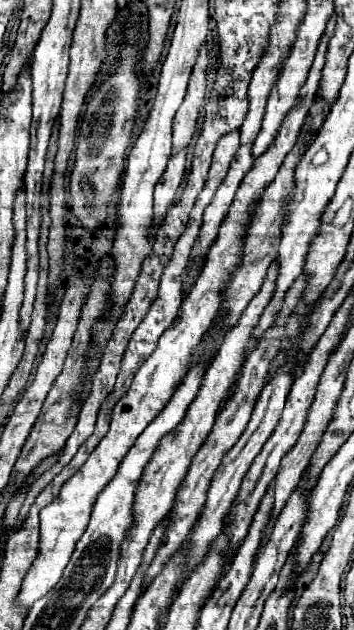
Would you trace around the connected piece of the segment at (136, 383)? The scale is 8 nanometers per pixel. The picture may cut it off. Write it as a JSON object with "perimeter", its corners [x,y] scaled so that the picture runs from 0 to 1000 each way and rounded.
{"perimeter":[[[941,27],[929,30],[918,59],[907,62],[907,71],[895,78],[895,87],[890,87],[884,106],[873,113],[867,132],[850,141],[845,160],[816,176],[816,186],[805,186],[805,198],[794,198],[794,211],[782,214],[782,230],[771,230],[771,237],[760,237],[760,243],[749,243],[749,249],[726,249],[726,256],[715,259],[715,268],[692,278],[692,287],[681,287],[681,294],[669,300],[669,310],[664,310],[664,316],[647,329],[647,338],[641,338],[636,351],[624,354],[619,376],[590,395],[590,405],[585,405],[585,414],[568,427],[568,437],[556,440],[545,459],[511,478],[506,510],[494,510],[455,532],[455,541],[449,541],[444,554],[398,579],[381,602],[370,605],[370,614],[359,617],[359,624],[319,646],[308,684],[291,690],[291,697],[263,713],[251,729],[234,735],[234,741],[206,757],[195,757],[178,767],[161,792],[116,811],[110,890],[93,894],[93,900],[82,903],[82,910],[65,922],[65,932],[59,932],[59,941],[54,941],[54,957],[65,963],[88,963],[105,951],[116,951],[127,941],[138,941],[138,935],[150,935],[150,929],[172,919],[218,859],[229,856],[229,849],[246,840],[263,795],[274,792],[285,776],[297,776],[297,770],[319,760],[319,751],[331,751],[347,725],[364,719],[364,713],[376,710],[381,697],[410,681],[410,675],[421,675],[421,668],[432,668],[444,662],[444,656],[466,646],[466,637],[477,637],[477,630],[489,627],[489,617],[494,617],[500,605],[528,589],[545,548],[556,548],[556,541],[573,538],[579,525],[602,513],[602,503],[619,497],[624,471],[613,471],[613,452],[624,452],[624,446],[636,446],[636,440],[647,440],[647,427],[664,427],[669,414],[681,411],[681,383],[692,379],[692,370],[681,370],[681,363],[703,363],[703,351],[709,351],[709,338],[703,338],[698,325],[715,325],[715,313],[743,306],[749,297],[760,294],[760,287],[771,287],[771,281],[782,278],[799,252],[811,249],[811,243],[828,237],[828,230],[839,224],[839,214],[845,214],[845,208],[856,202],[856,192],[873,179],[873,170],[884,163],[884,154],[890,154],[890,144],[895,144],[895,129],[907,125],[901,116],[907,116],[912,100],[918,100],[918,68],[929,65],[935,49],[941,49]]]}

